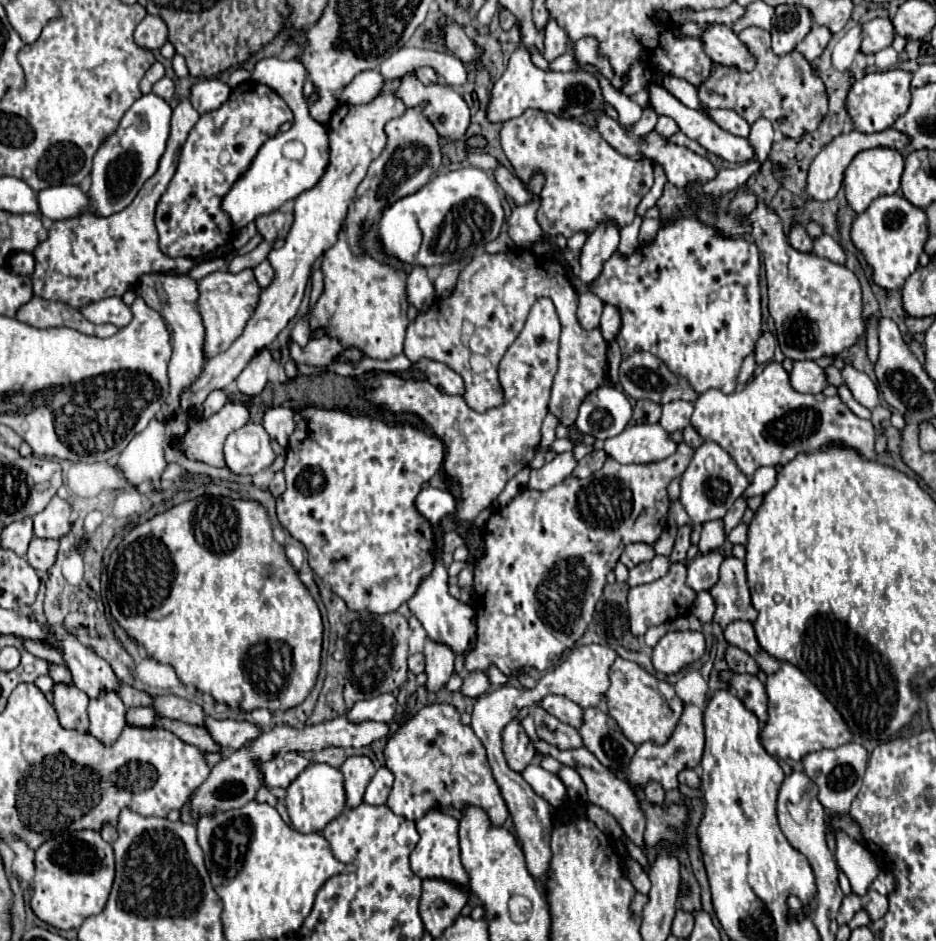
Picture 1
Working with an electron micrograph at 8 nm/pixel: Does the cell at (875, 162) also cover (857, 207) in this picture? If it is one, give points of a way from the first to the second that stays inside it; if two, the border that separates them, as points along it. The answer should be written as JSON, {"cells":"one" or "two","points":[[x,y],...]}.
{"cells":"one","points":[[866,160]]}

